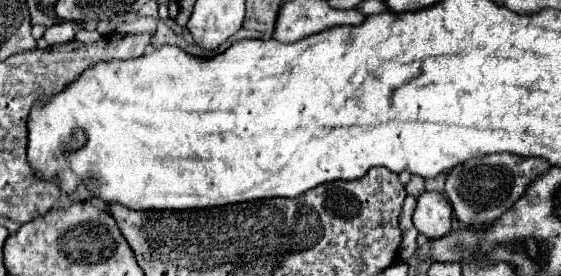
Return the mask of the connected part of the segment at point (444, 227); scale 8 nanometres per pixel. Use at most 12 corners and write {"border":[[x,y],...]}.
{"border":[[436,191],[418,197],[414,225],[430,239],[452,229],[450,201]]}

